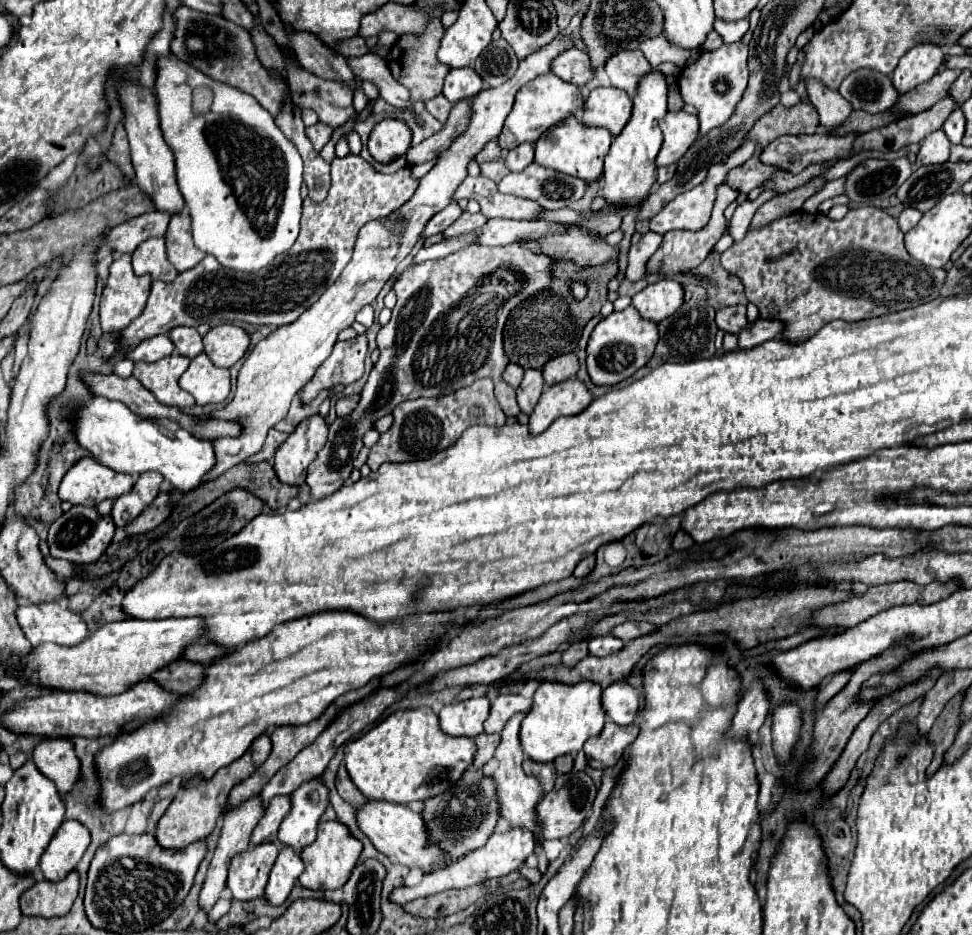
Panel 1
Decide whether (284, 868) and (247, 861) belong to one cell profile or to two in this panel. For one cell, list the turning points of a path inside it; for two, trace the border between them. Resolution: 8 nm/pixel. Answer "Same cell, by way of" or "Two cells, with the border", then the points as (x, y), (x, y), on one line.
Two cells, with the border (263, 896), (266, 884), (268, 883), (270, 872), (272, 871), (272, 868), (276, 863), (278, 854), (280, 853), (280, 847)

